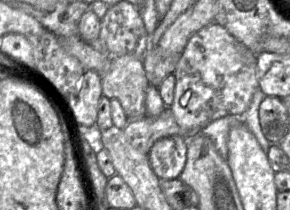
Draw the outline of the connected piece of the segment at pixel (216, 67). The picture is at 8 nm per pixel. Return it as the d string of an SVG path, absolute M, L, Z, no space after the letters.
M216 22L203 27L190 37L174 75L174 100L169 108L180 127L181 136L186 139L200 134L205 126L216 119L227 115L241 116L248 109L253 94L259 87L257 55Z

